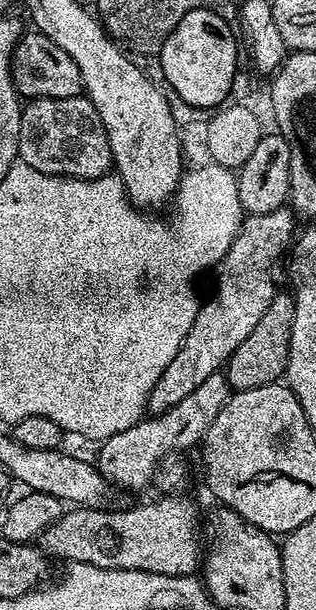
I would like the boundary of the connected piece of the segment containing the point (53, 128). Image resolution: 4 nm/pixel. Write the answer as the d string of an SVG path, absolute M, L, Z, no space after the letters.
M82 94L71 98L29 100L21 109L19 159L35 166L43 174L74 176L76 180L94 180L113 168L111 146L99 110Z

